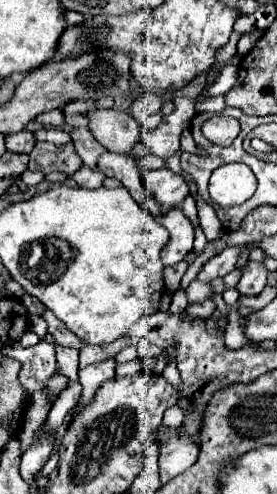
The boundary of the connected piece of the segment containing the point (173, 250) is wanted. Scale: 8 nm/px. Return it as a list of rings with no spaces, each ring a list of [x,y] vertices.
[[[177,208],[177,212],[169,212],[169,216],[165,216],[161,224],[171,234],[169,244],[161,252],[161,262],[169,268],[185,260],[185,256],[193,250],[193,226],[189,218],[181,212],[181,208]]]

